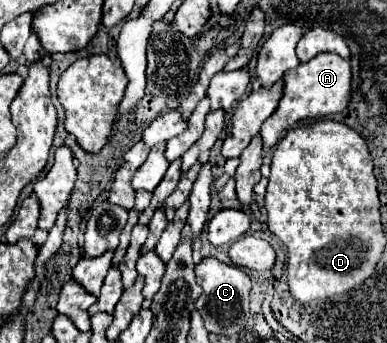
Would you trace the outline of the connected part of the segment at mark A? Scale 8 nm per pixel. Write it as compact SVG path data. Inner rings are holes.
M320 53L316 55L316 59L310 59L308 63L300 63L296 69L284 73L284 95L280 99L280 105L272 113L272 117L268 117L268 121L262 123L260 135L264 149L274 147L296 121L306 117L324 117L330 113L340 113L342 109L346 109L348 101L350 101L348 59L342 59L332 53Z

